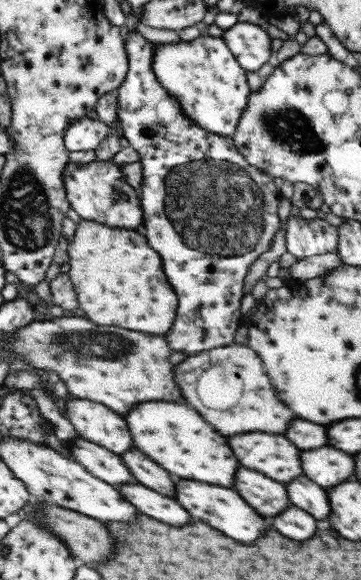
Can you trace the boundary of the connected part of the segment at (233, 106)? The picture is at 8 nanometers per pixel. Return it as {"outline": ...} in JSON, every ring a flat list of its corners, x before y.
{"outline":[[199,37,189,43,158,44,154,68,160,83,175,97,190,119,200,127,223,136,232,136,247,108,250,85,244,69,222,37]]}

